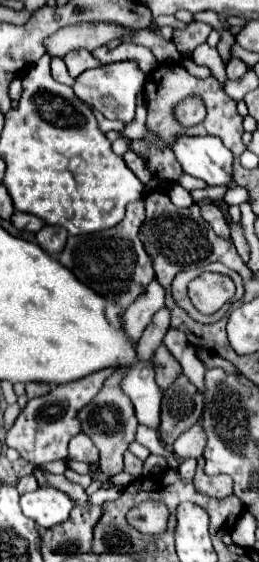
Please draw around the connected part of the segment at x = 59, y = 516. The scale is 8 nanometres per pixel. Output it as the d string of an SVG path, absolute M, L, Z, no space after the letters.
M40 486L38 490L24 494L20 498L20 506L22 512L38 526L50 528L54 524L62 524L68 518L74 502L62 490L56 490L52 486Z

